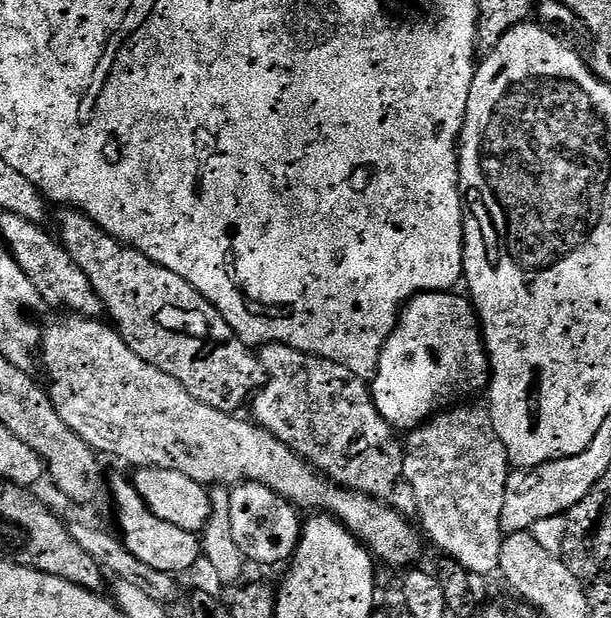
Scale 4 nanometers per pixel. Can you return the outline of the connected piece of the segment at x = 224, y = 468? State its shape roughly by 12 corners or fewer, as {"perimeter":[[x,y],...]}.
{"perimeter":[[110,324],[42,334],[57,415],[97,454],[255,482],[411,567],[398,509],[191,398]]}

